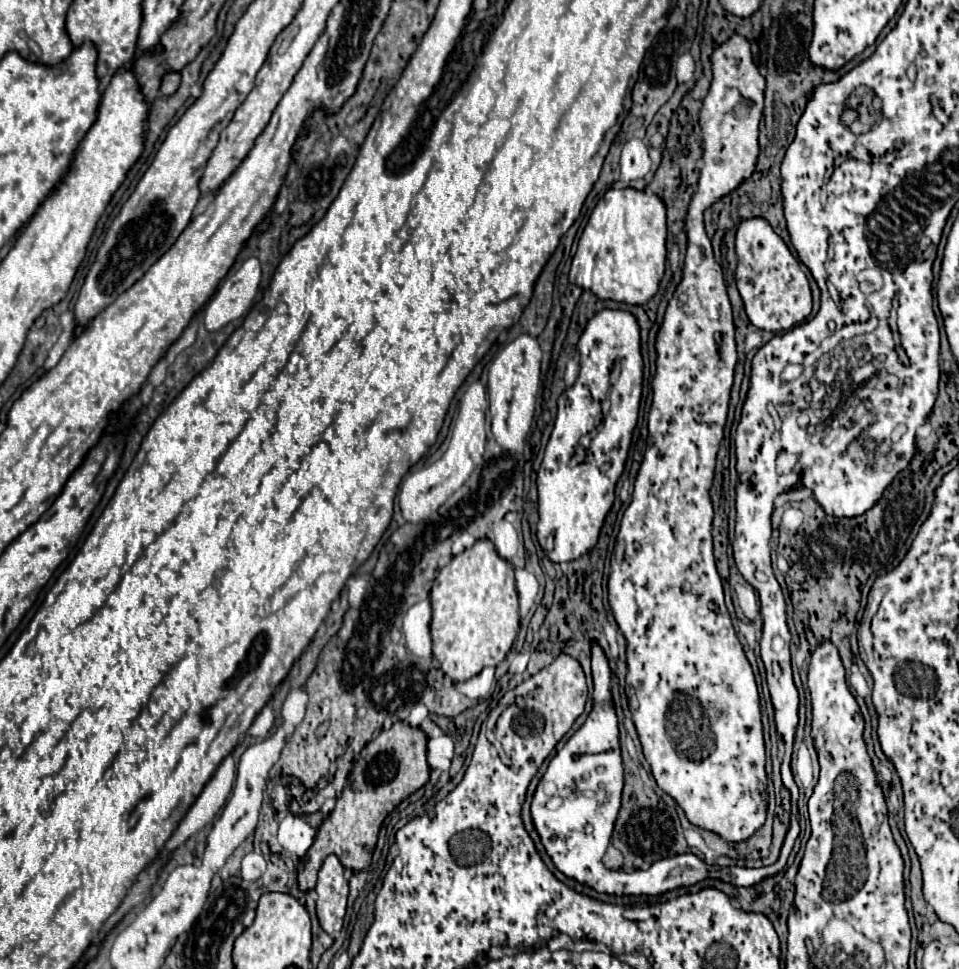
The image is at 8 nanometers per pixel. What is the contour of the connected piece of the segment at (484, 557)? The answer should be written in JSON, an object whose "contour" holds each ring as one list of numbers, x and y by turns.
{"contour":[[477,540,437,572,431,590,431,638,439,668,453,682,467,682,487,666,497,666,519,630,519,600,513,568,499,558,489,540]]}

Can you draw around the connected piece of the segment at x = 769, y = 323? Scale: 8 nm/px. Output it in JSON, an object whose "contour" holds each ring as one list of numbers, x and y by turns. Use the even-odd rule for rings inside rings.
{"contour":[[765,218,739,220,735,232,735,254,735,282,747,306,747,316,755,328,781,332,801,324,811,314,809,280,803,274,797,258,793,258,785,242,773,232]]}

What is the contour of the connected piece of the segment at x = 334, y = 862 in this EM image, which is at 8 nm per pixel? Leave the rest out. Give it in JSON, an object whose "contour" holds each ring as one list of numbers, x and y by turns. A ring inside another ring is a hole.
{"contour":[[335,854,327,856,319,870,319,878,315,886,317,892,315,908,317,908,319,924,327,934,335,934,343,928,347,896,349,896,349,884,343,872,345,870]]}

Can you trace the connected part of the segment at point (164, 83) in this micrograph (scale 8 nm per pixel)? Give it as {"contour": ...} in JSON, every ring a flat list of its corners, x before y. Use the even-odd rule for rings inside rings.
{"contour":[[167,72,167,74,163,74,163,80,161,80,161,94,165,94,165,96,171,96,177,88,179,88,179,82,181,82,181,76,179,76,179,72]]}

